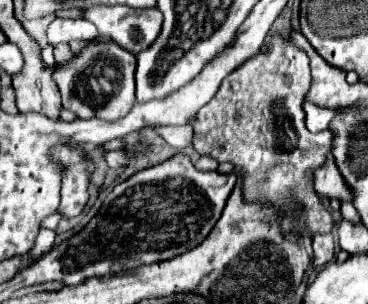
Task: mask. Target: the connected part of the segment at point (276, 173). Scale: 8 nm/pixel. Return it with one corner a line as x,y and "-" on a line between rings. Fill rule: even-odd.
272,36
266,50
248,58
242,66
230,72
216,96
196,114
192,124
192,146
202,156
212,156
218,162
232,162
236,170
246,174
244,196
270,200
278,206
292,198
304,204
300,222
282,218
282,230
296,240
296,232
332,232
334,220
324,208
322,198
312,186
312,172
326,154
330,154
332,132
310,134
304,126
304,94
308,92
310,70
308,56
290,36

